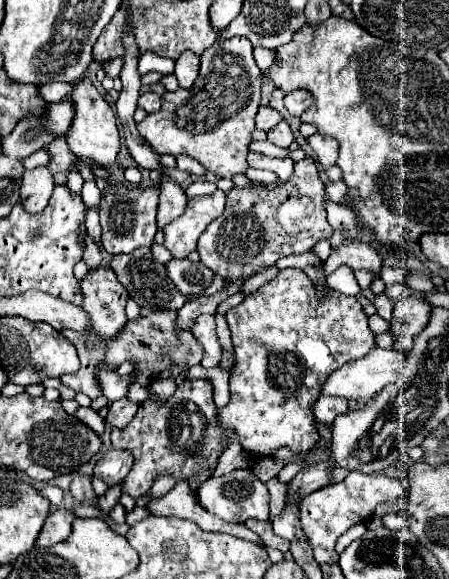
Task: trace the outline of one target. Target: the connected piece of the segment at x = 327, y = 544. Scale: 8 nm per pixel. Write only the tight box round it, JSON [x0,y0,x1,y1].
[301,471,403,563]

